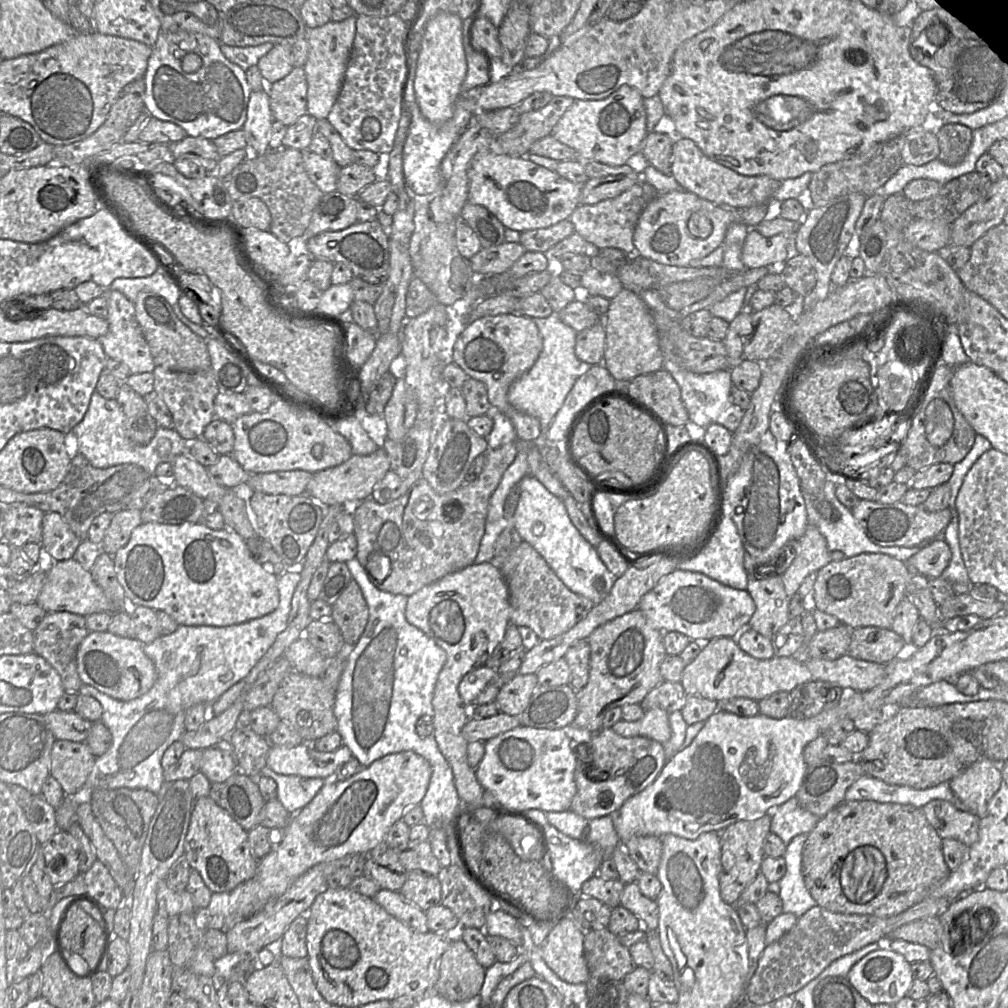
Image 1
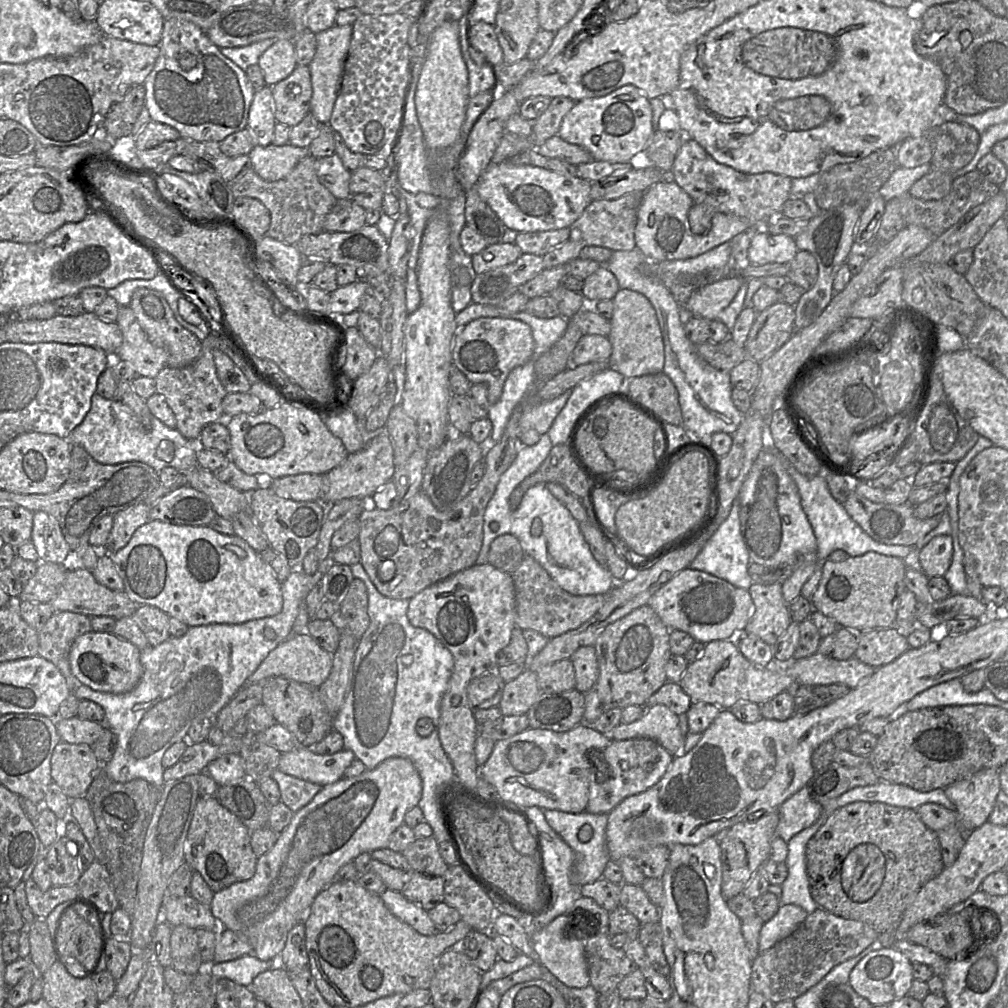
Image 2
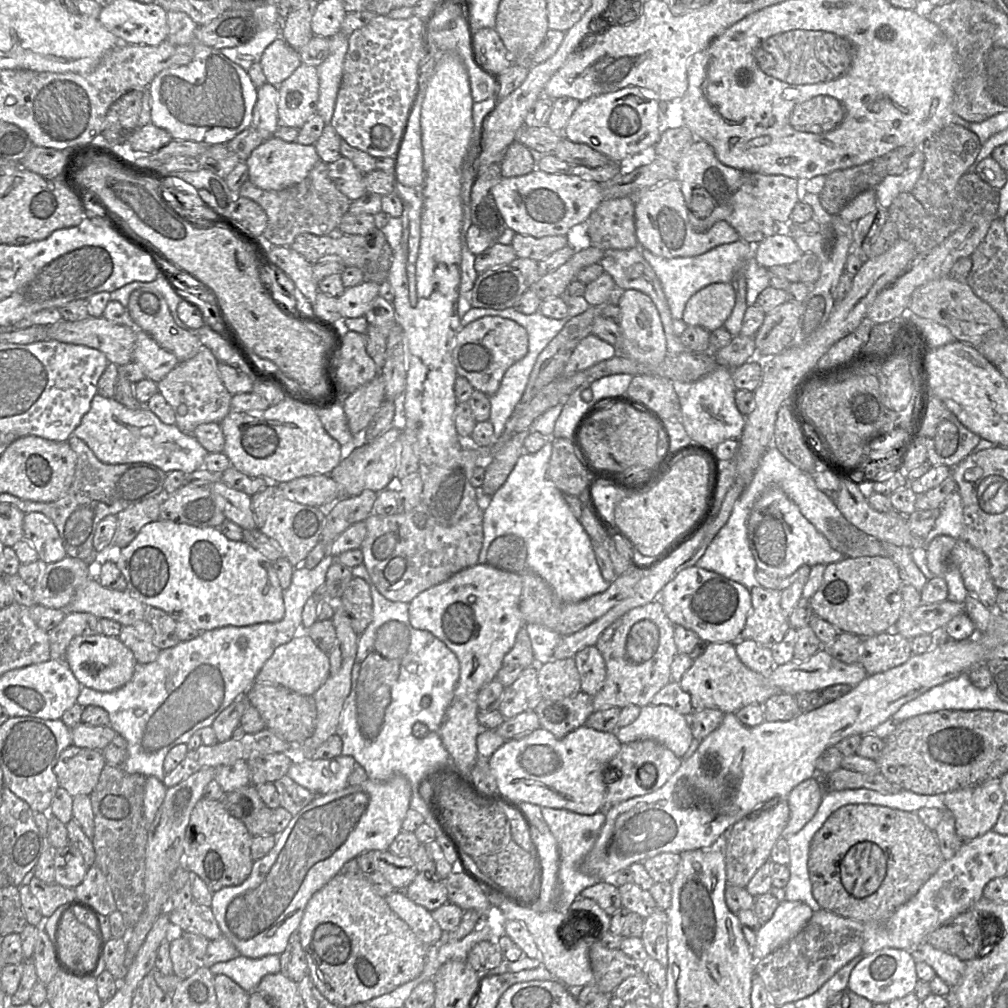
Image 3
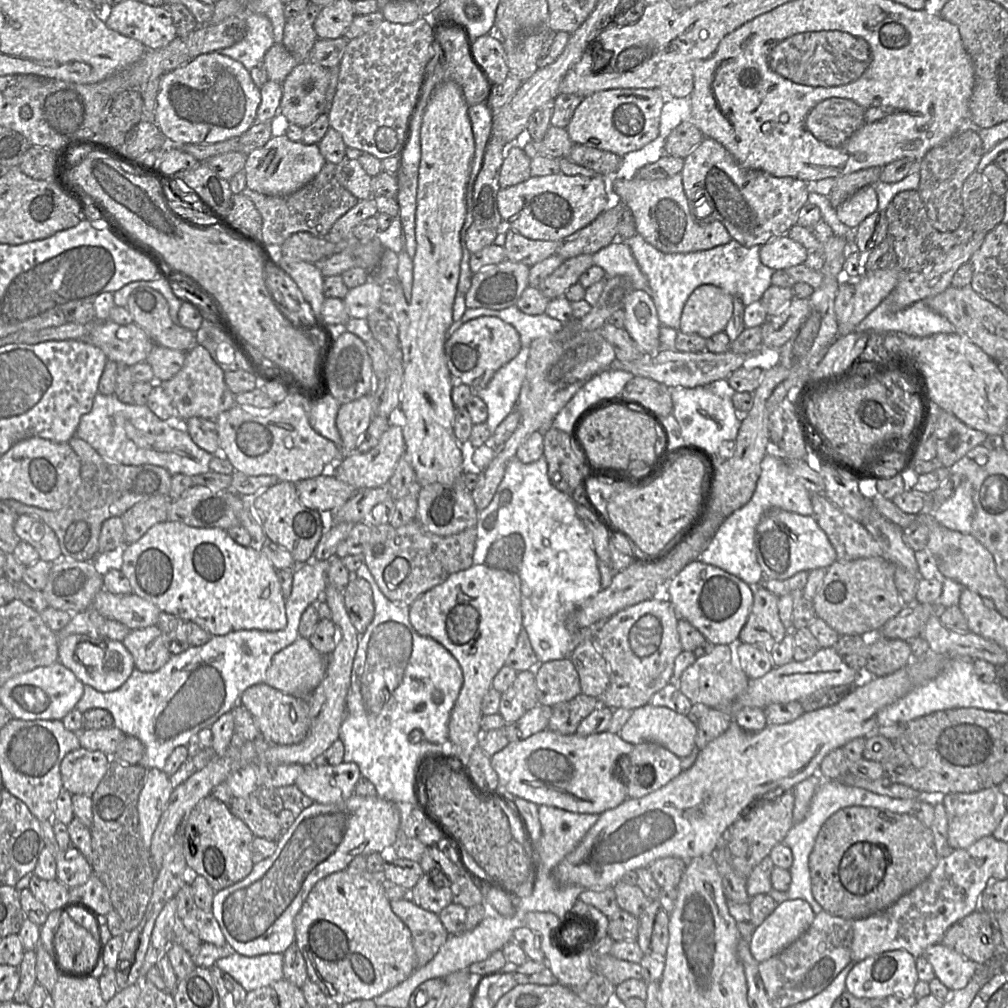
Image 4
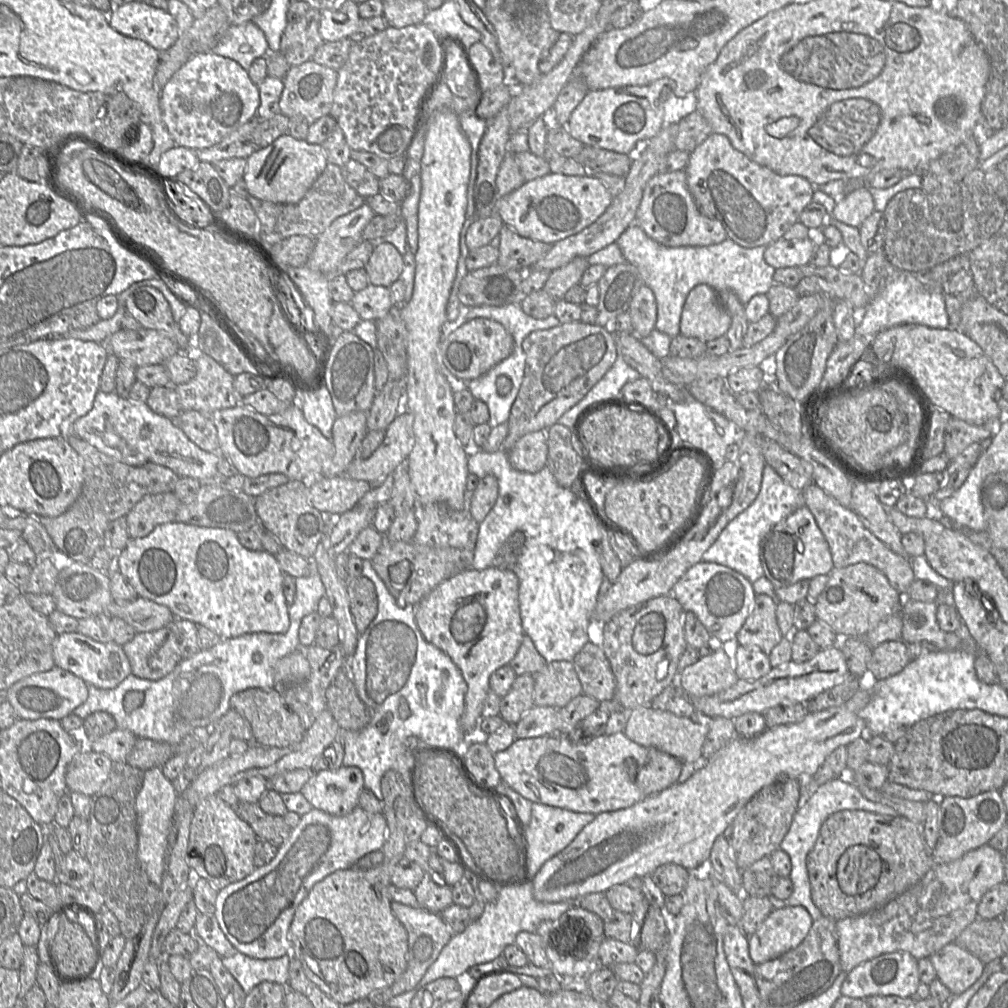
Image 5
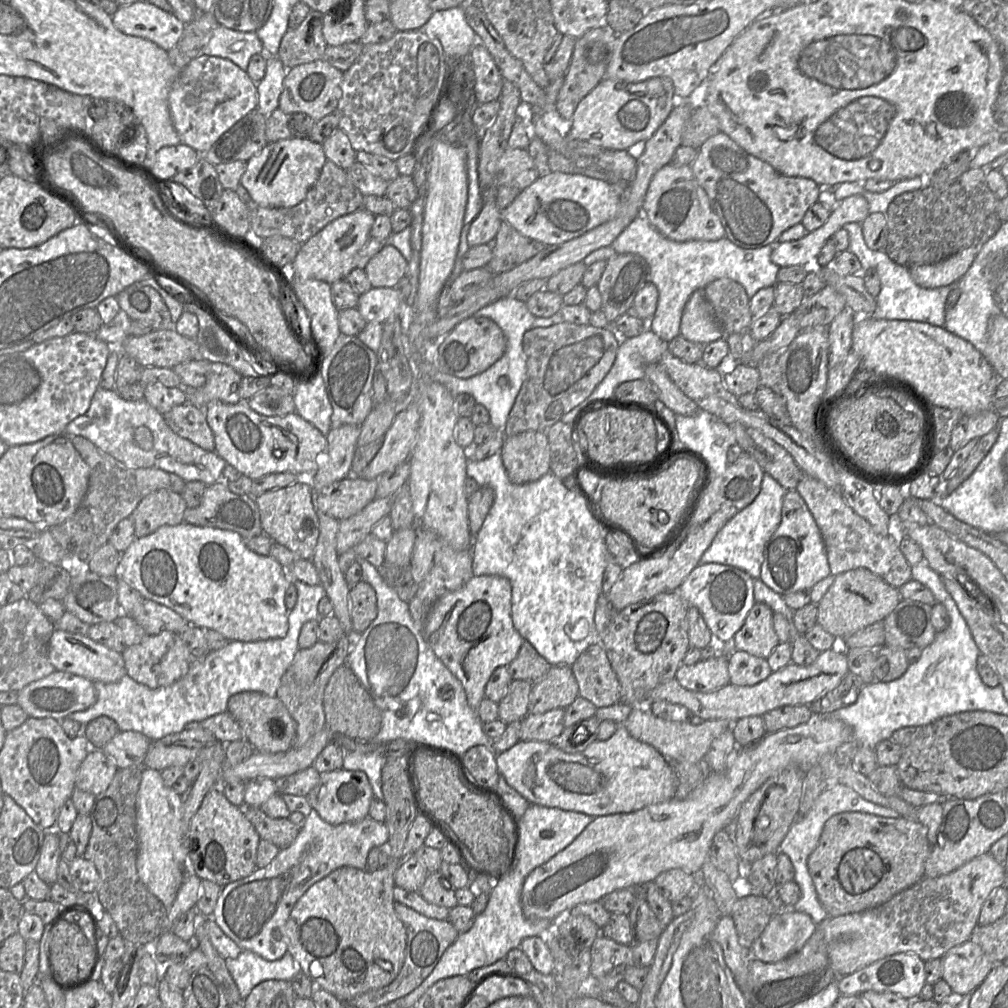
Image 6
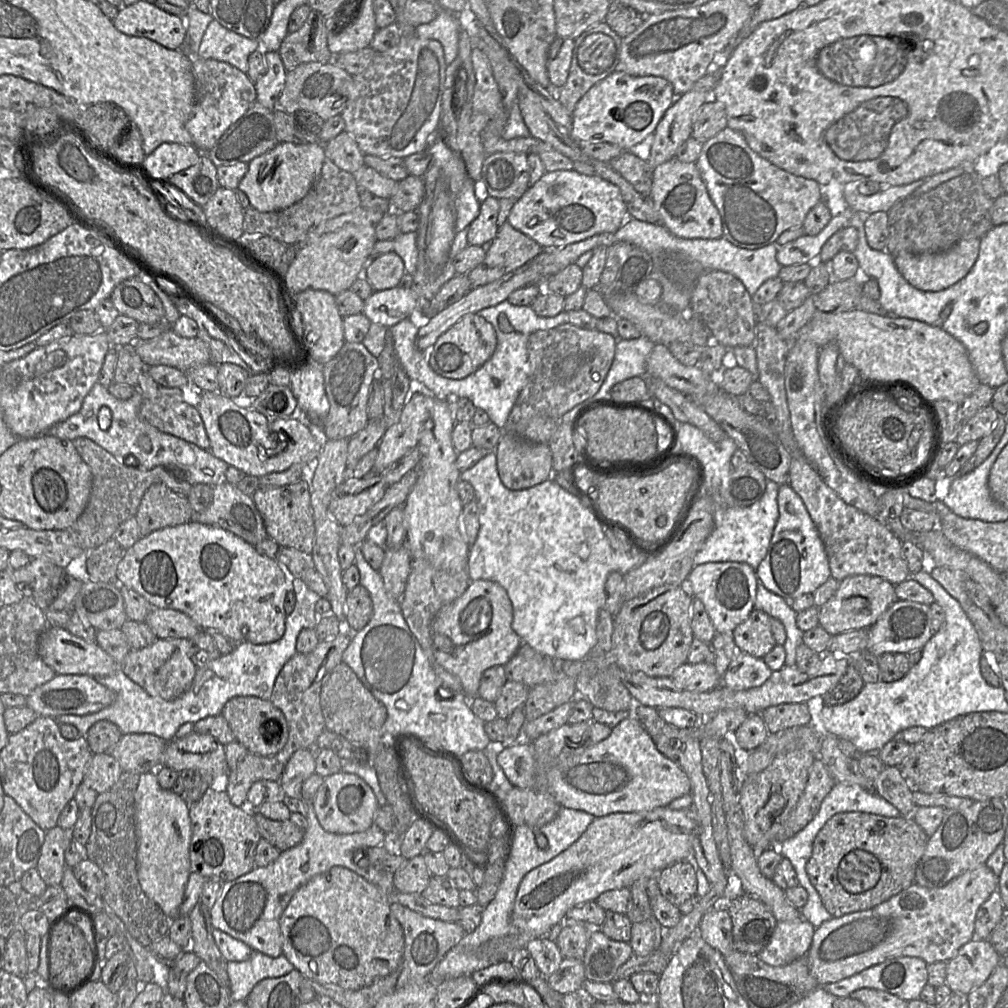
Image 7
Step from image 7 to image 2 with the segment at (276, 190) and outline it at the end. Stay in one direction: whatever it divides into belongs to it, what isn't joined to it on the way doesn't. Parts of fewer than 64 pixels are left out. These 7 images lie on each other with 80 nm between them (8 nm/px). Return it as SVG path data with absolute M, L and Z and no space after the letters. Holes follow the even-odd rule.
M271 144L265 147L256 145L248 156L259 177L275 182L287 177L303 158L311 155L309 148Z

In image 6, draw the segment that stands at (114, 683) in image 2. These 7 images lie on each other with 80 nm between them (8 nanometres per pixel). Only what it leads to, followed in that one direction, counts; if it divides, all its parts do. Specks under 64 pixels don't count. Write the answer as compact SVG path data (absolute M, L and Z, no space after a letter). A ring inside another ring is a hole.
M58 628L54 630L49 640L48 658L56 670L83 676L91 681L115 683L127 674L122 653L92 640L87 635Z

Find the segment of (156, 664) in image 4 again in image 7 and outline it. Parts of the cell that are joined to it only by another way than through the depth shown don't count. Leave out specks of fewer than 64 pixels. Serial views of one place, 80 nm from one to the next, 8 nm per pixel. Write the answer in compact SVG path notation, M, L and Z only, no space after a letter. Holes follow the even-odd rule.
M158 638L152 645L132 649L120 668L136 684L153 696L167 701L183 695L192 685L197 666L191 658L191 640L180 638Z

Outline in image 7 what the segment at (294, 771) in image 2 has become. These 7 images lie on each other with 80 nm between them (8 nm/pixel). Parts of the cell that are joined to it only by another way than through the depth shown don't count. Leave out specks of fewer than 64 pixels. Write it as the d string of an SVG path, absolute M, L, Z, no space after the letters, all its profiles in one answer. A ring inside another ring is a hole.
M342 771L328 776L311 802L321 827L333 834L353 834L368 830L374 825L378 809L375 794L360 777Z

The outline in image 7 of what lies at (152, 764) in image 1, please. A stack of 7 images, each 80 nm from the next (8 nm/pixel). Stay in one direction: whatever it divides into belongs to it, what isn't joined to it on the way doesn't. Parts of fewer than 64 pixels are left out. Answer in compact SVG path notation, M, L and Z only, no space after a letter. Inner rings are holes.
M300 578L292 579L292 591L295 593L296 603L292 613L286 617L285 632L280 640L269 644L238 643L233 652L199 667L192 685L180 697L171 701L153 697L119 668L112 675L94 677L113 693L114 701L110 706L88 715L68 714L55 719L59 724L74 725L82 736L95 723L107 720L117 725L123 734L152 734L169 742L175 739L183 724L195 724L202 719L221 715L226 703L234 697L254 696L270 700L278 674L297 653L296 641L300 631L306 628L315 629L318 620L315 605L321 597L310 590Z

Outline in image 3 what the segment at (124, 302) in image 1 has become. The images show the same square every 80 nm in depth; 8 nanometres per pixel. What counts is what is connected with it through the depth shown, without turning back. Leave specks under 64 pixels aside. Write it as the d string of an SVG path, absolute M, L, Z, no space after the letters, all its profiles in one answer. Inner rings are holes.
M137 328L133 361L142 368L146 378L156 383L179 364L174 354L161 348L149 335Z

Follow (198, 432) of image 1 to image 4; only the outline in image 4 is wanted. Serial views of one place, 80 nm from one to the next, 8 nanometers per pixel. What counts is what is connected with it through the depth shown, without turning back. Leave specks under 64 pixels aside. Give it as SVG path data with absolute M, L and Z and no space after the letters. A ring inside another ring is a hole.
M197 345L186 354L181 370L170 380L161 384L176 410L176 424L192 417L201 417L215 420L216 417L232 408L235 396L225 382L225 371L213 360L210 353L202 346Z

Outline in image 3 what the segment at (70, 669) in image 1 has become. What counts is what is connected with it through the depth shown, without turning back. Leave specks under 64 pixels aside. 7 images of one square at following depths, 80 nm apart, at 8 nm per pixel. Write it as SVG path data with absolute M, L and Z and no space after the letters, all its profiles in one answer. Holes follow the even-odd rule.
M67 612L64 619L48 632L51 658L64 661L66 650L73 638L99 633L99 619L93 614Z

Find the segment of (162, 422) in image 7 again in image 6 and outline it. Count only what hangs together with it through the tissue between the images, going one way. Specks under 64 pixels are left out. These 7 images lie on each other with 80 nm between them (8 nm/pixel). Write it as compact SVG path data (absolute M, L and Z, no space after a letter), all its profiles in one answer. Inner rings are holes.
M187 402L173 407L163 416L168 426L176 434L206 451L215 451L214 434L203 408Z

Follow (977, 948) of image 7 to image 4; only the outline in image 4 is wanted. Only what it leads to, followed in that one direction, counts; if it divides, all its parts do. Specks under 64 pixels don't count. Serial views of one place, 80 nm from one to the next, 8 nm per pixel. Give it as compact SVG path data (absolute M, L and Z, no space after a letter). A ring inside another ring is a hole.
M941 943L929 946L921 957L932 966L935 977L951 992L967 986L979 965Z

